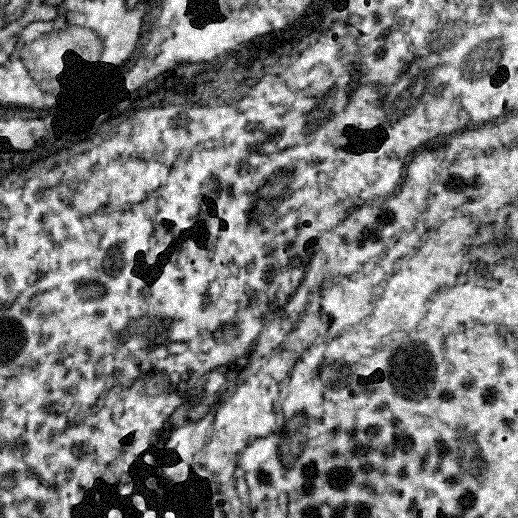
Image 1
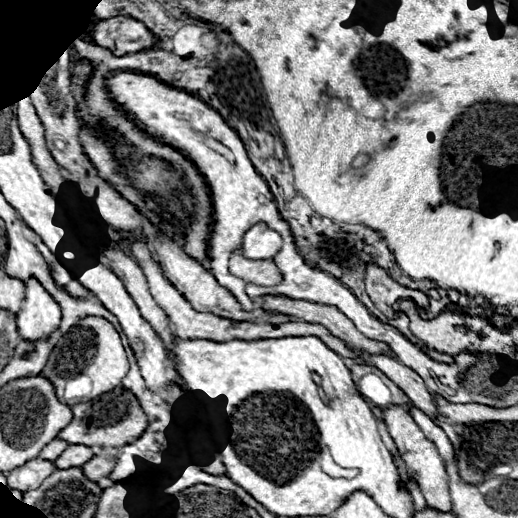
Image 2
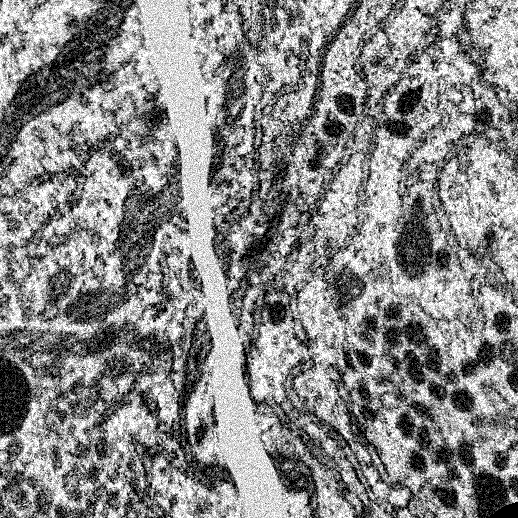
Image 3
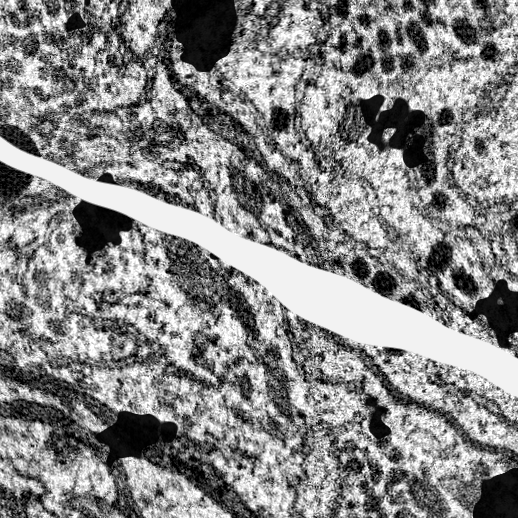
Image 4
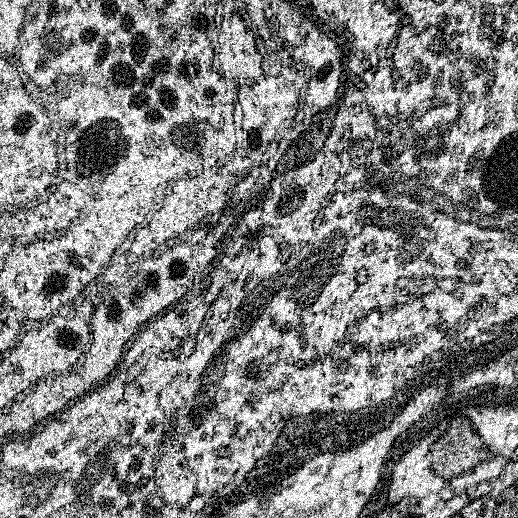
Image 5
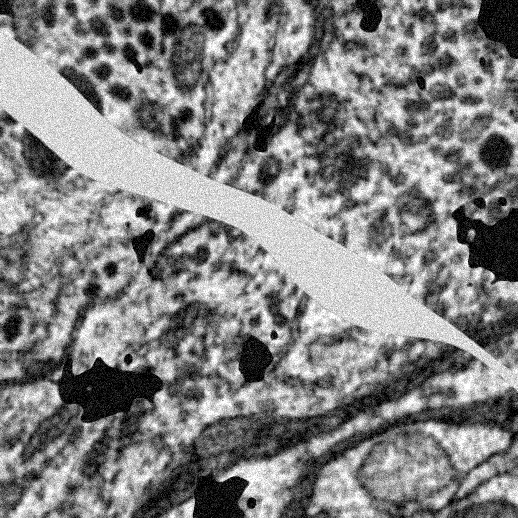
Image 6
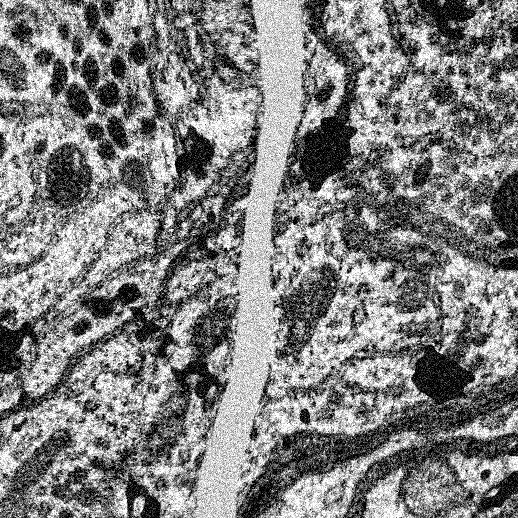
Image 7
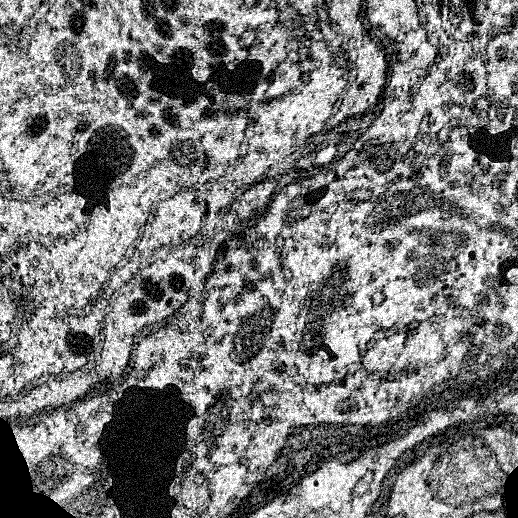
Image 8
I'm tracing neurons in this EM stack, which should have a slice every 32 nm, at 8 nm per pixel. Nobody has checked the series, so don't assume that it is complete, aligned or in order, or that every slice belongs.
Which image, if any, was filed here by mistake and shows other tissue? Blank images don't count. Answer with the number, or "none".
2

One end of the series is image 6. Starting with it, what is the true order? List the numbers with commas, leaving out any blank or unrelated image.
6, 1, 8, 7, 5, 3, 4

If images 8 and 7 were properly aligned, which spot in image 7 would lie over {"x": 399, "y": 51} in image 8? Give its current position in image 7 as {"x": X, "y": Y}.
{"x": 365, "y": 61}

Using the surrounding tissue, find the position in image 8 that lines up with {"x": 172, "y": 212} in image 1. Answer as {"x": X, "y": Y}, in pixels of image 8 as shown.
{"x": 351, "y": 328}

